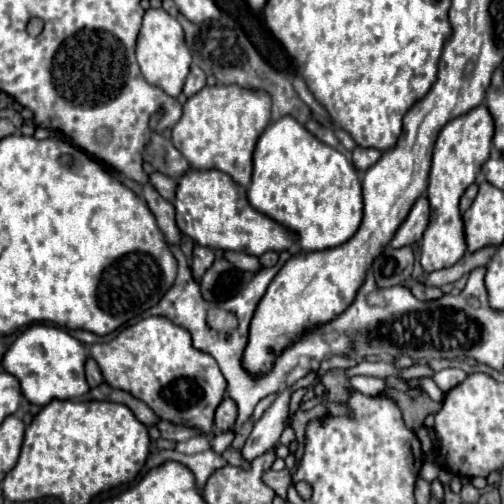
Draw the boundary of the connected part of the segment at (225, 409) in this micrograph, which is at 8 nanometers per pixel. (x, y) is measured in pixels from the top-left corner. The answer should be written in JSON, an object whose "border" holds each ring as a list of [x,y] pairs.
{"border":[[[226,396],[216,410],[214,426],[220,432],[228,432],[234,426],[234,422],[236,422],[236,402],[230,396]]]}

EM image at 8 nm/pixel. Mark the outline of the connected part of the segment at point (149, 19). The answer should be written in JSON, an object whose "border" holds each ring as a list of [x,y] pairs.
{"border":[[[162,8],[146,10],[144,20],[142,20],[142,28],[140,28],[140,34],[136,40],[136,60],[138,60],[142,76],[146,78],[148,84],[162,88],[168,96],[174,96],[174,98],[182,92],[184,80],[190,72],[192,56],[190,56],[190,50],[184,42],[182,26],[178,24],[176,18],[172,18]]]}

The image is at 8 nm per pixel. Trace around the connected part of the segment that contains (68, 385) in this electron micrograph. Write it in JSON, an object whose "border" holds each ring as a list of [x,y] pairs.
{"border":[[[34,324],[14,340],[14,344],[4,354],[2,366],[6,372],[20,380],[22,394],[26,400],[38,406],[46,406],[52,400],[82,398],[90,390],[84,376],[86,358],[88,356],[84,344],[70,336],[66,330],[48,324]]]}

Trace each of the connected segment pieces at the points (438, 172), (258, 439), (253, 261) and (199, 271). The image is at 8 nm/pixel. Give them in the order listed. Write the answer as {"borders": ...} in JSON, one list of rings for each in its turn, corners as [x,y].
{"borders":[[[[484,104],[472,108],[470,112],[450,120],[434,146],[434,156],[432,156],[432,170],[430,170],[430,184],[428,184],[428,202],[430,202],[430,222],[428,228],[422,236],[422,256],[420,264],[426,274],[448,268],[456,264],[466,248],[464,248],[464,224],[460,216],[460,196],[464,190],[476,180],[480,166],[486,162],[490,156],[492,148],[492,134],[494,134],[494,122]]],[[[311,371],[292,387],[280,390],[280,394],[272,402],[272,406],[254,424],[254,428],[252,428],[246,444],[242,448],[242,458],[246,462],[252,462],[256,456],[262,456],[264,452],[272,450],[278,444],[280,434],[284,430],[284,420],[288,416],[288,402],[290,402],[292,393],[297,389],[312,385],[316,378],[317,372]]],[[[224,252],[226,260],[230,260],[236,268],[240,270],[246,270],[246,272],[252,272],[256,274],[262,266],[260,266],[260,260],[256,256],[248,256],[246,252]]],[[[204,246],[194,248],[194,260],[192,260],[192,276],[194,276],[194,280],[200,280],[200,276],[212,266],[214,258],[216,256],[214,256],[212,248],[204,248]]]]}

